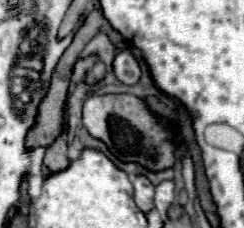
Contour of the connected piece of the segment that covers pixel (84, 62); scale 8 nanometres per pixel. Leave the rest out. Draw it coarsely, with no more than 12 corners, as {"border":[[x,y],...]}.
{"border":[[95,56],[77,60],[73,68],[69,92],[83,80],[87,70],[97,62]]}

